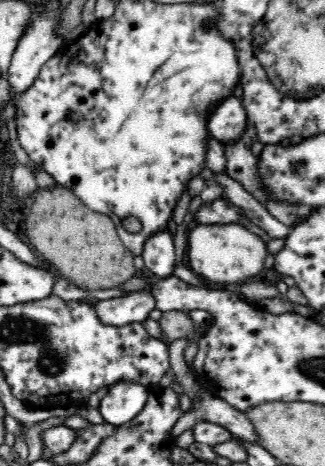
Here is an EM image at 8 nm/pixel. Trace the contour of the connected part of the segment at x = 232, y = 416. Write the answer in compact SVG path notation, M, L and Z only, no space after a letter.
M202 393L200 400L192 402L192 408L187 412L183 413L179 418L177 427L173 429L171 435L174 436L171 439L173 443L174 439L177 439L183 432L186 430L192 429L193 426L199 422L211 422L212 424L217 424L223 426L233 437L234 439L248 440L249 442L254 442L259 444L259 438L256 435L255 426L252 426L250 419L247 418L246 414L242 411L236 410L227 404L226 401L220 400L218 397L213 394Z

